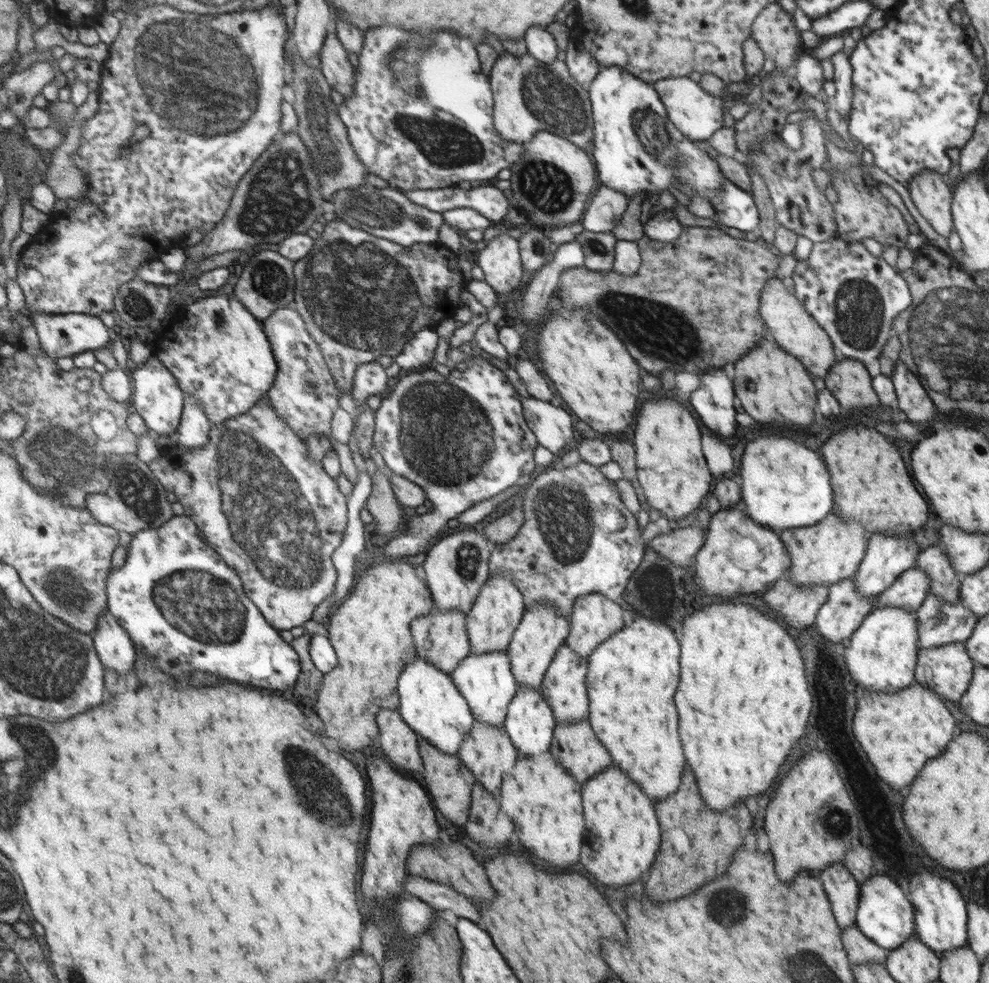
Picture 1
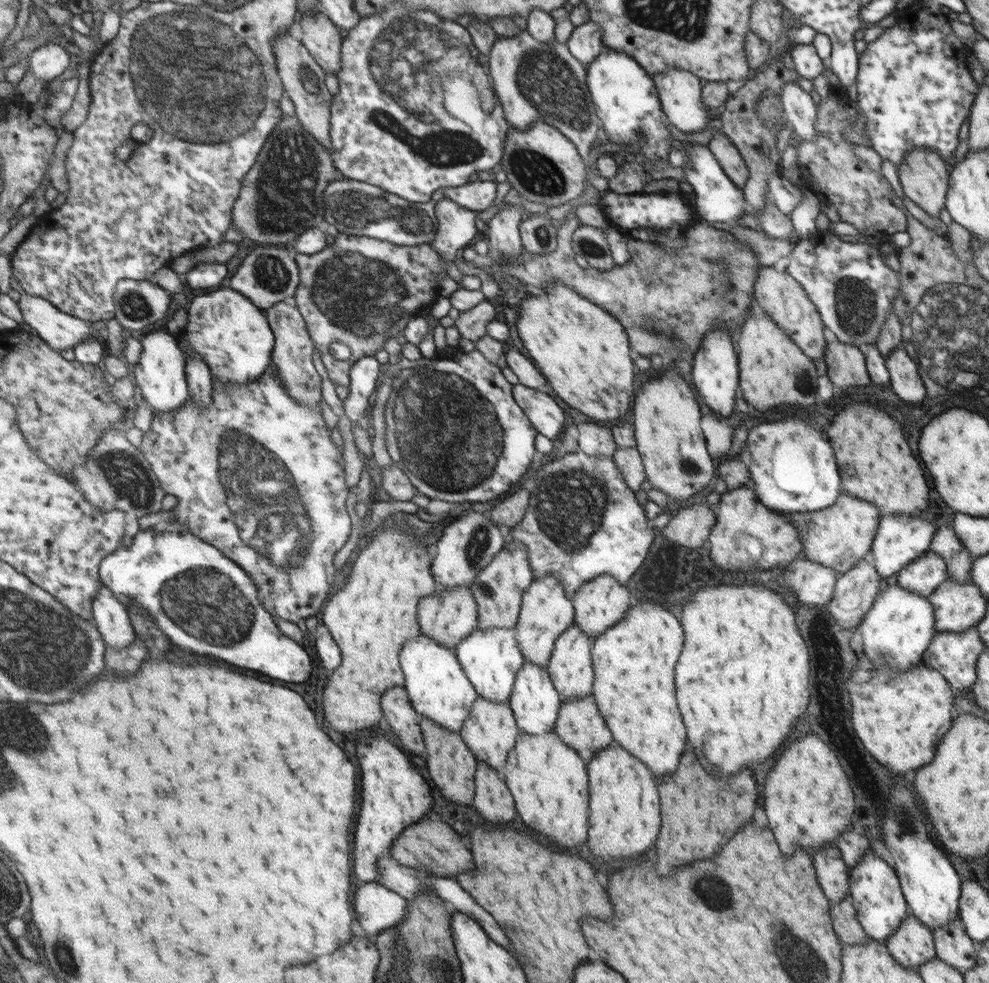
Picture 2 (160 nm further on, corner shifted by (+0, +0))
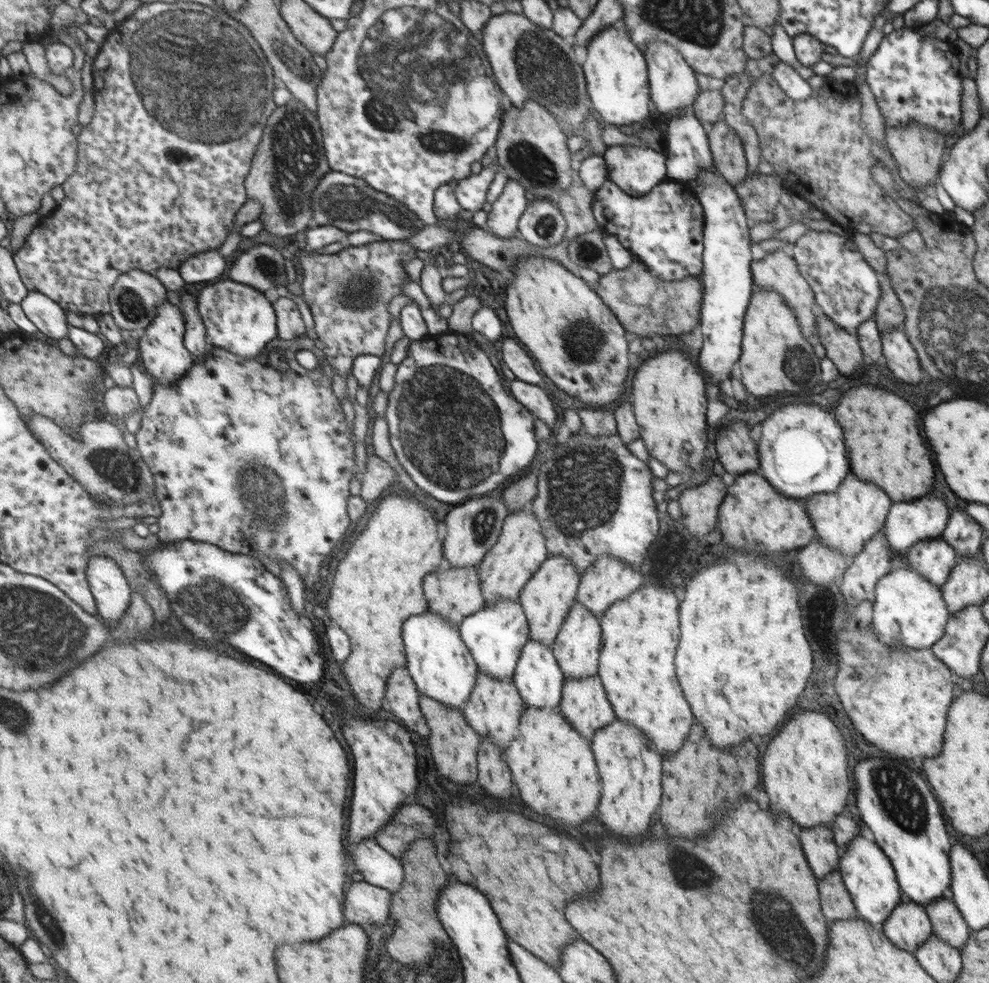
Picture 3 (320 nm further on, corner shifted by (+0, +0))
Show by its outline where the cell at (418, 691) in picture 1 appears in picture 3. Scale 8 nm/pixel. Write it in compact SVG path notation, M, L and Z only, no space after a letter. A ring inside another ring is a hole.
M430 611L409 616L403 623L403 644L406 669L420 695L431 697L448 707L461 709L473 688L479 668L463 642L458 626Z

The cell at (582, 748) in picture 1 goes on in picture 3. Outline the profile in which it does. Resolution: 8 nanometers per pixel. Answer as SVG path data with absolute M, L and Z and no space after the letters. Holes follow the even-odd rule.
M597 675L578 679L567 677L558 710L587 742L599 726L615 718Z

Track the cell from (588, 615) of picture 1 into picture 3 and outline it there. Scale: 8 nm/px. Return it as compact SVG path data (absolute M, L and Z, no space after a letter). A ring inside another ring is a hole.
M611 555L599 556L582 571L577 599L593 616L603 616L607 607L633 594L641 584L637 568Z

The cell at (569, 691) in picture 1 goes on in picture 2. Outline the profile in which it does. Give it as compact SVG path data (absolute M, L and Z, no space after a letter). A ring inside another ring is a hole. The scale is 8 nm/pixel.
M577 625L568 626L554 640L546 669L561 700L583 699L592 691L591 640L593 638L587 638L587 635Z

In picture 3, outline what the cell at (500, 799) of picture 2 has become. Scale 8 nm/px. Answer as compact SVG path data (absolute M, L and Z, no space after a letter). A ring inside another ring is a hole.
M490 738L481 739L477 752L477 784L495 798L507 798L511 788L511 774L507 764L501 760L501 749Z

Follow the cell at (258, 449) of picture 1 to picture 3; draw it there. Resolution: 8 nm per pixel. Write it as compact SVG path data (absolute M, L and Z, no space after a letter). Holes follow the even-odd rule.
M307 336L297 338L295 342L285 342L285 340L277 338L267 346L267 350L261 356L257 356L253 360L245 360L245 358L231 354L223 348L214 348L205 358L205 364L197 362L188 375L179 379L175 384L160 385L153 382L153 400L149 402L149 406L145 408L145 412L142 414L142 425L135 437L137 449L155 476L156 496L160 502L162 514L154 522L154 529L161 542L173 542L175 544L177 540L187 539L203 541L232 553L251 555L252 557L263 556L263 560L267 560L267 564L278 564L280 569L280 564L290 564L303 580L307 590L311 590L317 584L321 586L325 576L323 572L326 572L325 562L327 560L325 558L333 552L333 548L337 548L337 544L341 540L344 540L354 524L347 514L347 502L349 502L349 496L351 496L349 484L351 484L351 478L354 477L353 470L356 468L355 443L351 440L353 429L347 424L347 416L341 408L341 402L337 400L337 396L333 392L331 377L325 374L322 367L317 368L317 370L303 368L297 362L297 352L300 350L316 352L315 340ZM275 350L283 350L287 354L287 358L289 358L289 371L287 373L281 373L281 371L269 365L269 356Z

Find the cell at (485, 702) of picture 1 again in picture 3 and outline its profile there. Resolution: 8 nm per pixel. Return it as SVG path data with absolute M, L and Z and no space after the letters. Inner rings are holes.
M499 599L493 604L486 603L479 612L467 616L458 624L463 642L470 650L479 671L496 679L504 679L514 674L521 647L529 638L528 620L523 616L520 600Z

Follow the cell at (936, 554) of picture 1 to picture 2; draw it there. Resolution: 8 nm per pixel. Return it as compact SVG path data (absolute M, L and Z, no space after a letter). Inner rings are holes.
M941 526L930 543L931 552L938 554L945 561L947 579L964 583L970 578L970 568L973 558L964 549L956 537L952 526Z

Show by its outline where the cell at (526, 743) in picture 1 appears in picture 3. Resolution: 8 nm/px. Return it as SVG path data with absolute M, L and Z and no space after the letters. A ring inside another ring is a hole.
M528 638L521 647L512 679L526 706L553 708L562 696L563 675L550 647Z

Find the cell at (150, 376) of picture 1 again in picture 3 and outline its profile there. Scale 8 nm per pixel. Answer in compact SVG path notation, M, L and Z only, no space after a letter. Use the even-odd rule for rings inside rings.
M165 301L158 306L158 315L153 322L141 331L140 342L136 346L139 361L153 382L160 385L172 385L191 371L194 367L193 354L185 346L186 317L175 304Z

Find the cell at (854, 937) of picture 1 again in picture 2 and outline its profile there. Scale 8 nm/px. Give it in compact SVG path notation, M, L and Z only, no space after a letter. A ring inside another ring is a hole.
M849 896L843 897L839 904L831 905L830 919L834 923L834 929L838 933L839 940L845 944L859 944L869 939L858 923Z

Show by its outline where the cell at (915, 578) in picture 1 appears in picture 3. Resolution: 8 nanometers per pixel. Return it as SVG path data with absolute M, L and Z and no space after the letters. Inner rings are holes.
M941 538L920 540L905 555L909 567L939 587L947 580L958 558L952 546Z

